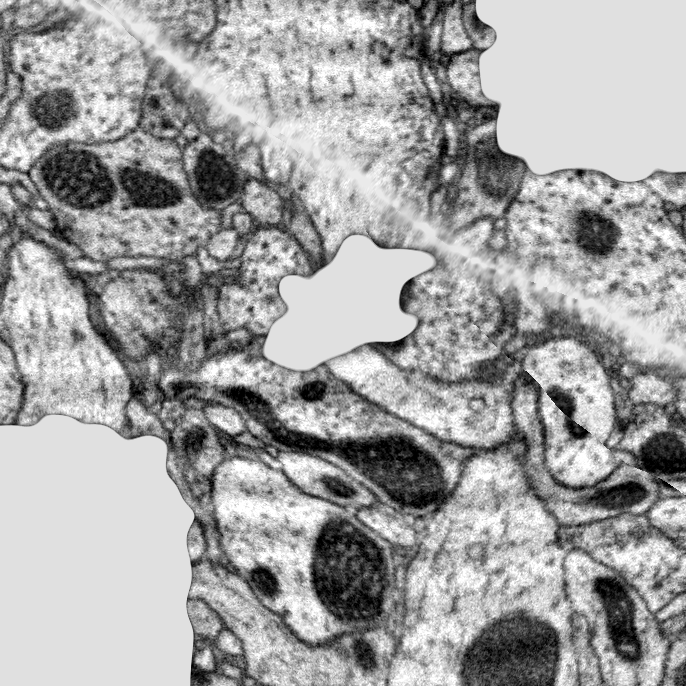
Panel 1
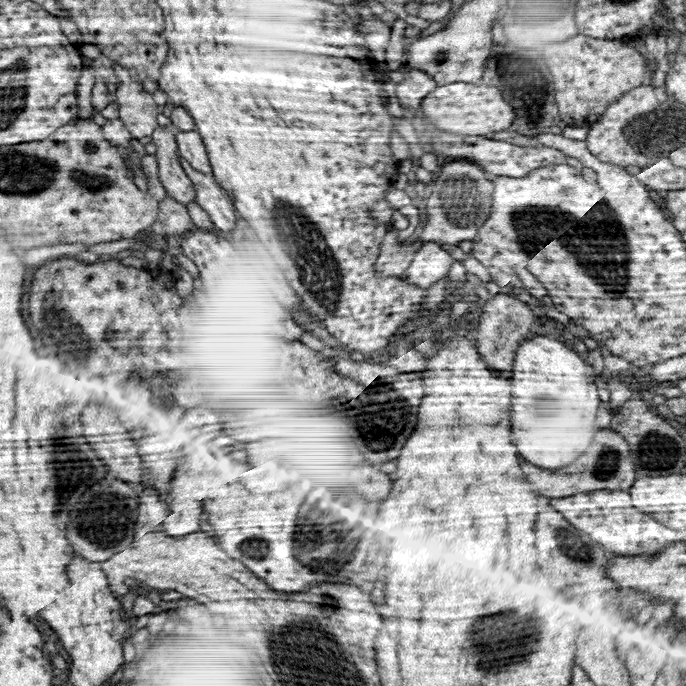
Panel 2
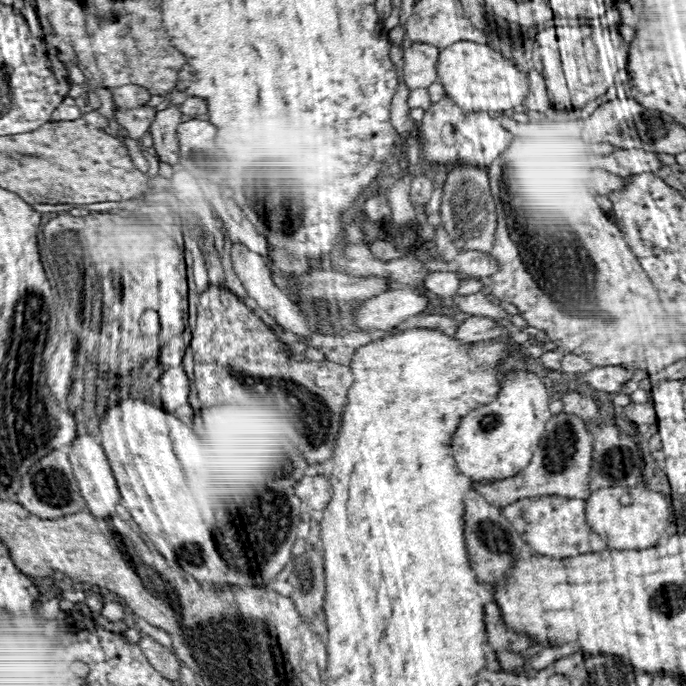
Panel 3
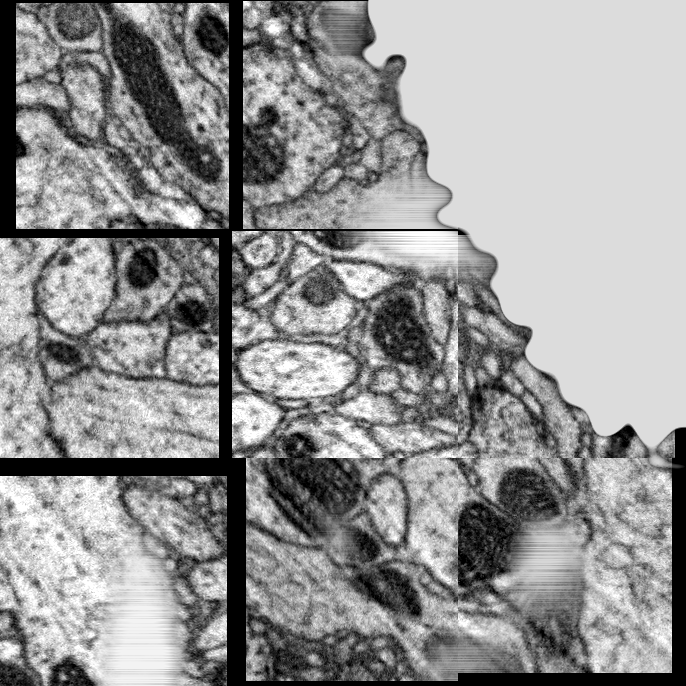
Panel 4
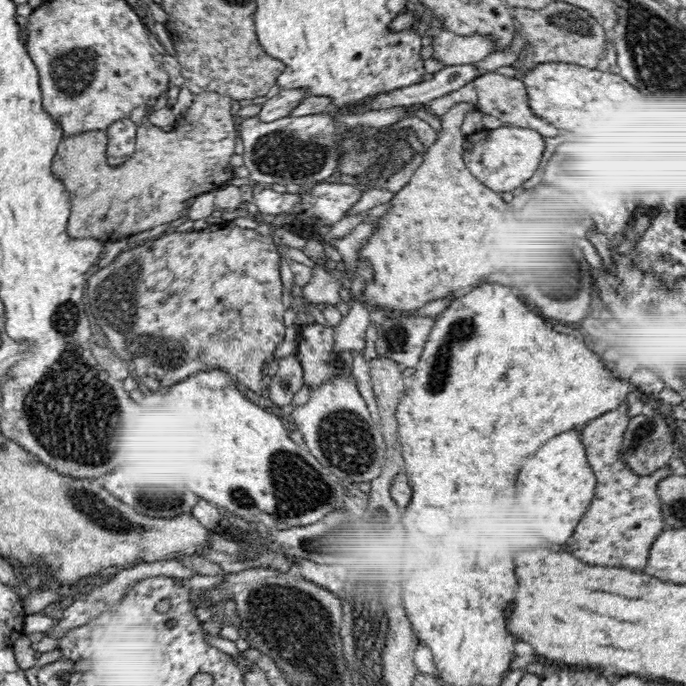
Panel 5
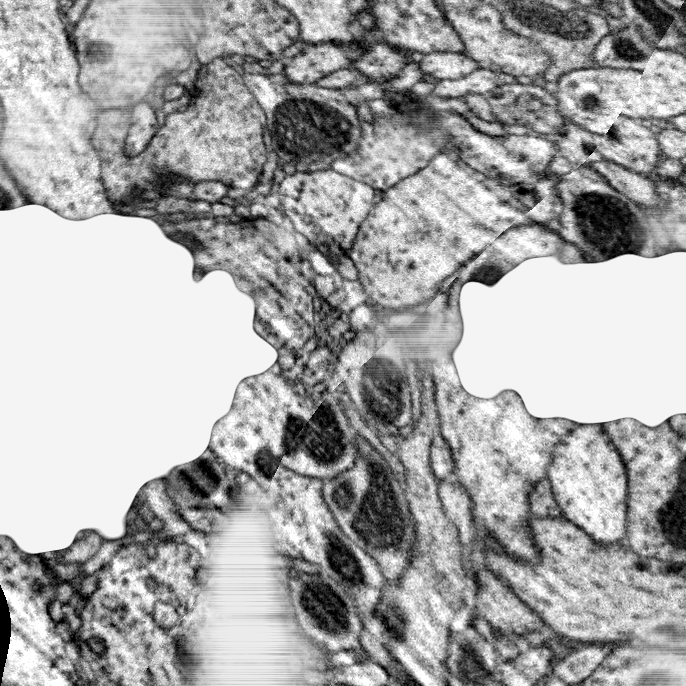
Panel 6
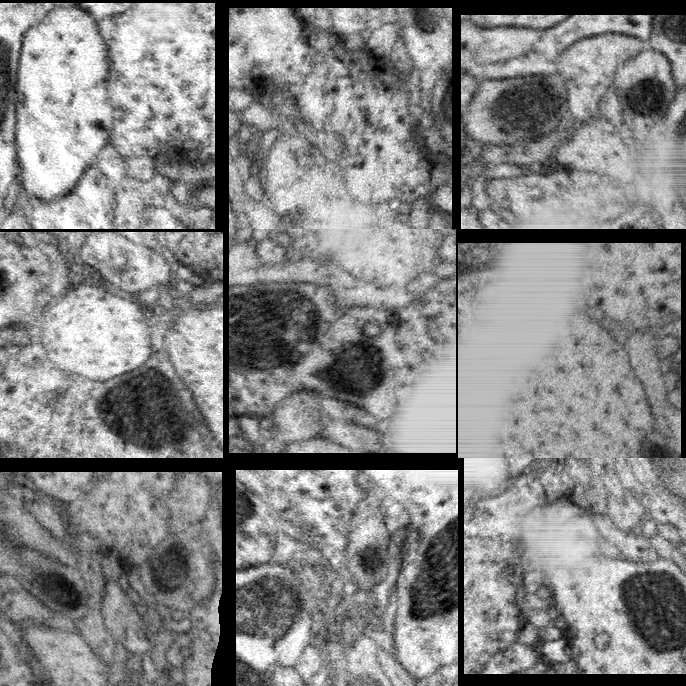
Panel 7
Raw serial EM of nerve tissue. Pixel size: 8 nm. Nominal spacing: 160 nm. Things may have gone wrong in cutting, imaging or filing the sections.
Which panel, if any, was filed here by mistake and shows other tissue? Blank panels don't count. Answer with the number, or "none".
7

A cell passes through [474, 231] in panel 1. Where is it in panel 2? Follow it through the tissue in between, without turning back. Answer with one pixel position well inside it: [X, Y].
[432, 262]

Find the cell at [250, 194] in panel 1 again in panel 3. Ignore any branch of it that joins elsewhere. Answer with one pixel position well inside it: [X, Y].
[163, 129]

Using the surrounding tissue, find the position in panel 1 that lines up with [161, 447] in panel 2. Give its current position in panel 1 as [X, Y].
[194, 441]

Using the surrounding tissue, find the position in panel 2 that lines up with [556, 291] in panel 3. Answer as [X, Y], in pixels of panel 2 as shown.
[592, 274]

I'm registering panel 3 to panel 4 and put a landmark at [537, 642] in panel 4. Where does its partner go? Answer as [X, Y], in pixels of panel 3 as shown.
[294, 616]

